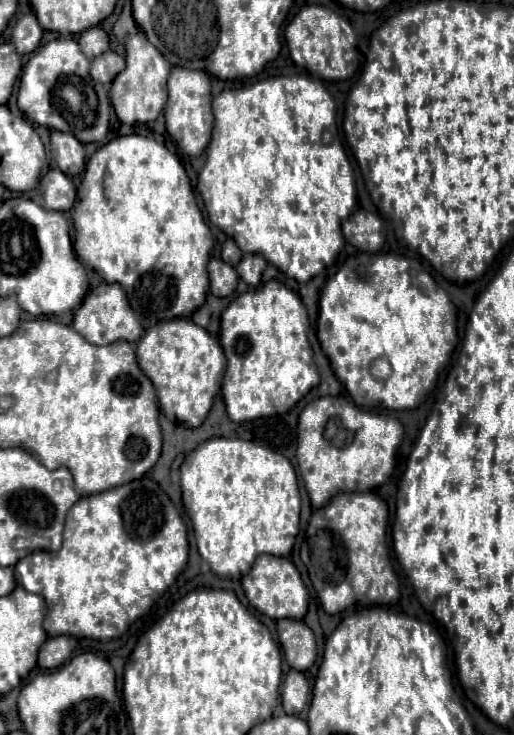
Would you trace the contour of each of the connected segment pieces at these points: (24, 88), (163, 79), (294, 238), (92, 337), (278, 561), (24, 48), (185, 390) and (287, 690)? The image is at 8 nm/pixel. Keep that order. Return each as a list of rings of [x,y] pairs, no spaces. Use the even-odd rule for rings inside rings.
[[[58,37],[45,46],[41,46],[31,60],[27,62],[25,70],[22,72],[21,82],[19,82],[19,92],[17,92],[17,104],[19,110],[27,114],[27,118],[35,124],[47,126],[51,130],[61,130],[61,132],[71,132],[71,124],[53,108],[51,104],[51,90],[57,84],[59,78],[63,76],[77,76],[77,78],[87,78],[89,76],[89,60],[83,58],[83,52],[79,50],[79,44],[73,37]]]
[[[143,30],[135,34],[127,34],[125,60],[127,60],[125,70],[113,80],[113,86],[109,92],[115,114],[125,124],[153,122],[167,102],[167,76],[171,70],[171,62],[167,62],[167,58],[163,58],[163,54],[159,54],[159,50],[151,46]]]
[[[277,76],[243,88],[227,88],[213,98],[215,128],[207,162],[199,172],[197,190],[209,220],[233,236],[243,252],[255,252],[289,278],[307,282],[321,274],[343,248],[341,220],[357,205],[351,164],[343,144],[323,142],[323,132],[335,130],[335,102],[321,80],[309,76]]]
[[[101,284],[97,288],[93,288],[81,308],[75,312],[73,316],[73,324],[71,324],[87,342],[91,344],[97,344],[97,346],[107,346],[111,342],[117,342],[117,340],[125,340],[125,342],[137,342],[143,334],[143,328],[141,328],[141,322],[137,320],[137,316],[133,314],[129,302],[127,302],[127,296],[123,294],[123,288],[121,286],[115,286],[115,284]]]
[[[263,554],[255,560],[255,566],[249,574],[243,576],[243,588],[249,598],[249,604],[259,610],[261,614],[279,620],[279,618],[295,618],[301,620],[307,612],[307,588],[289,558],[279,558],[271,554]]]
[[[25,14],[17,20],[11,42],[15,44],[19,54],[29,54],[39,46],[41,36],[43,36],[43,30],[41,30],[35,14]]]
[[[185,318],[163,320],[149,328],[137,344],[137,360],[157,390],[159,406],[167,420],[197,428],[209,414],[215,394],[221,390],[225,370],[223,348],[209,332]],[[179,324],[179,326],[177,326]]]
[[[289,670],[283,682],[283,708],[287,714],[299,714],[309,696],[309,684],[305,676],[297,670]]]

